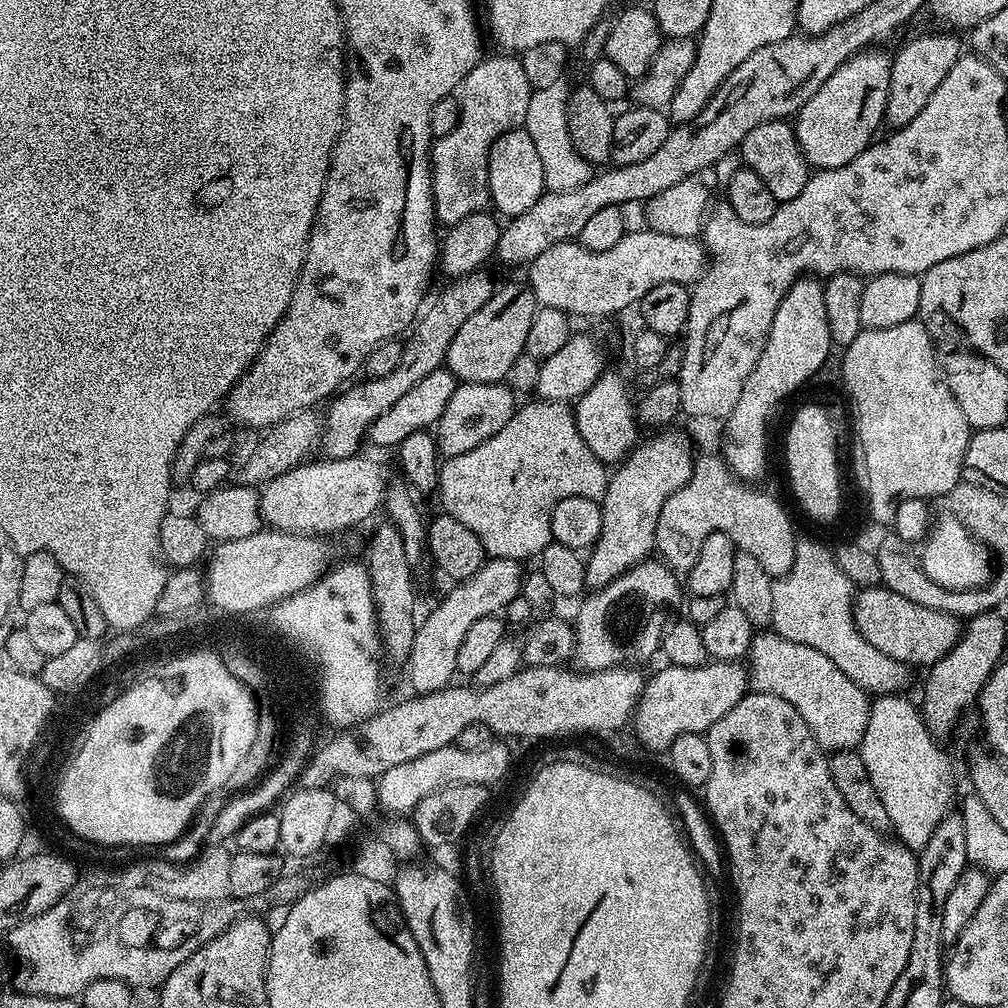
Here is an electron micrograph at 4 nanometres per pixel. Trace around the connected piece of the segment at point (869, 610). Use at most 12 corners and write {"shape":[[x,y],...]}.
{"shape":[[877,586],[855,593],[866,642],[902,665],[938,662],[962,624]]}

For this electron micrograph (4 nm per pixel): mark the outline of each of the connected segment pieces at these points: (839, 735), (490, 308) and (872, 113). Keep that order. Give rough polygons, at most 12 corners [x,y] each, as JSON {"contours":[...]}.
{"contours":[[[752,637],[749,689],[786,698],[829,753],[859,749],[869,693],[821,651]],[[527,283],[499,285],[462,322],[446,367],[501,383],[525,355],[537,307]],[[892,56],[838,66],[794,117],[813,169],[846,166],[885,123]]]}

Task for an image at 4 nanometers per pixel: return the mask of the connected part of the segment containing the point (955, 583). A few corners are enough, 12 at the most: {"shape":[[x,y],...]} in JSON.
{"shape":[[952,512],[931,523],[918,562],[946,590],[994,574],[991,549]]}

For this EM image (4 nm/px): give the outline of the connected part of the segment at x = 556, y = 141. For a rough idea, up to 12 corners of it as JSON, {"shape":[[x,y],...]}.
{"shape":[[569,75],[533,90],[524,129],[550,192],[578,190],[593,165],[567,130]]}

